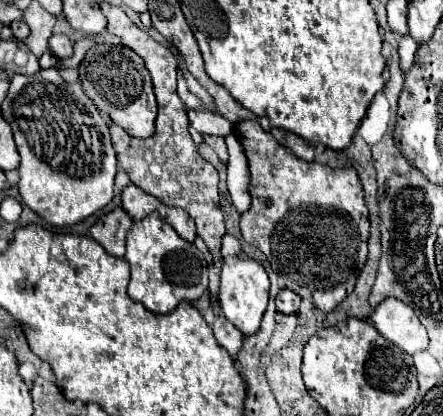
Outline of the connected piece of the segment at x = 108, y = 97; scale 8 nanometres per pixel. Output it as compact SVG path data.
M95 45L81 61L79 77L83 91L93 99L93 103L129 135L145 139L155 133L157 101L153 95L149 71L135 51L123 45Z

